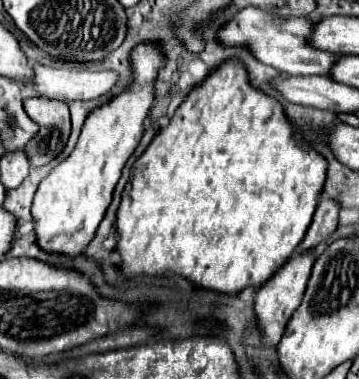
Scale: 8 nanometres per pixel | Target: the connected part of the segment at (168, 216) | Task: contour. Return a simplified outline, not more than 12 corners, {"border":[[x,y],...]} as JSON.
{"border":[[226,61],[134,163],[126,279],[264,285],[326,161]]}

